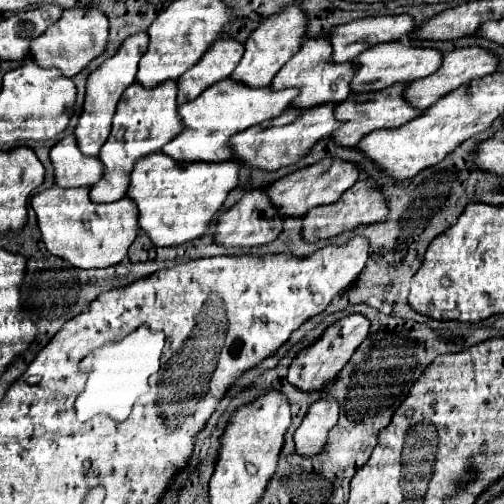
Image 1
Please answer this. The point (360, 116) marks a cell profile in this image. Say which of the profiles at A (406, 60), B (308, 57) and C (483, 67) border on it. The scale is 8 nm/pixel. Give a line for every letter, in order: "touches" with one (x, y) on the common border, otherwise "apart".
A: touches (379, 89)
B: touches (344, 99)
C: touches (409, 101)

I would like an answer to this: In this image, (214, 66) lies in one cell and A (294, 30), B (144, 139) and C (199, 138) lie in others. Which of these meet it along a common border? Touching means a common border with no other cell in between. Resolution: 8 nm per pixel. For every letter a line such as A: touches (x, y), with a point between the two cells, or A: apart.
A: touches (234, 69)
B: touches (177, 92)
C: touches (204, 90)

